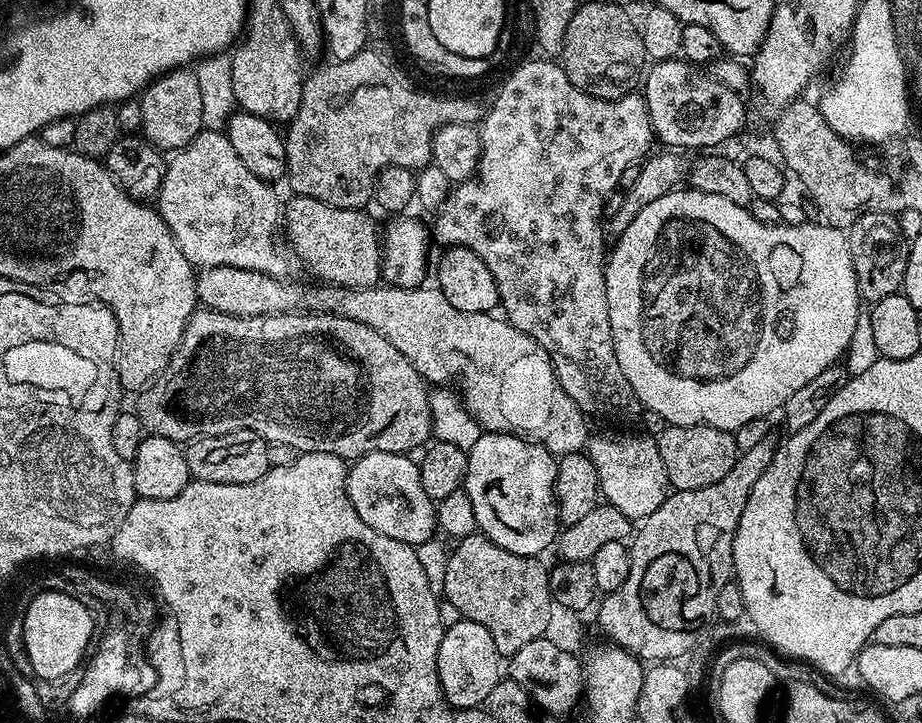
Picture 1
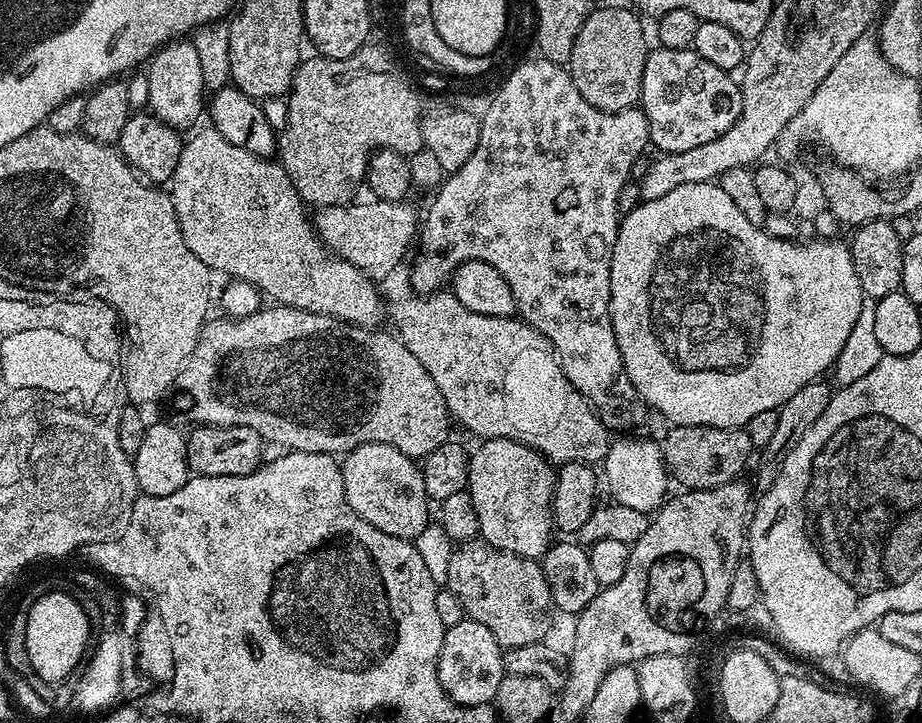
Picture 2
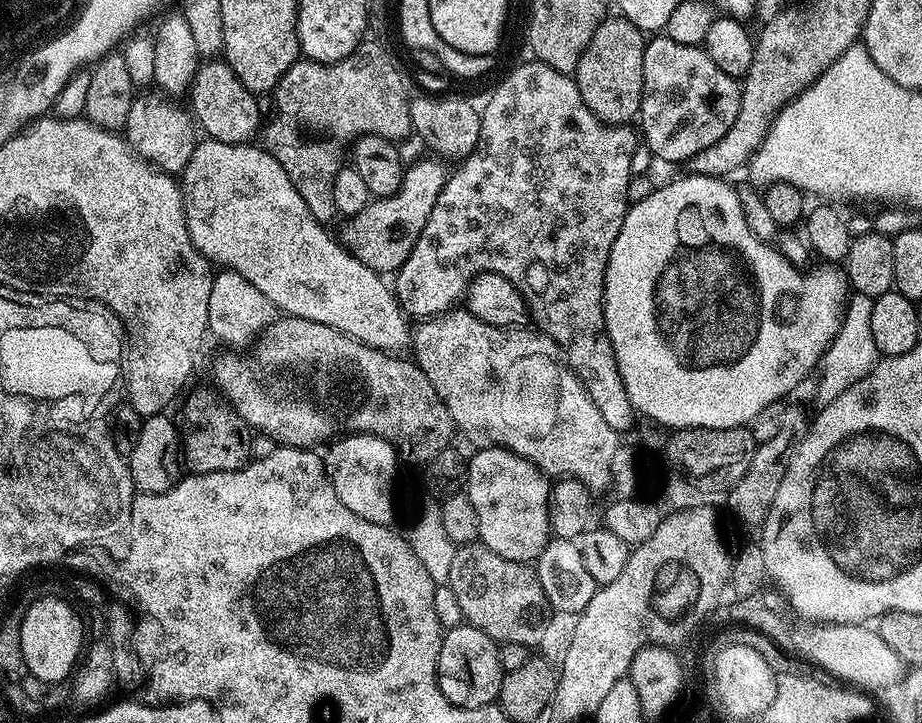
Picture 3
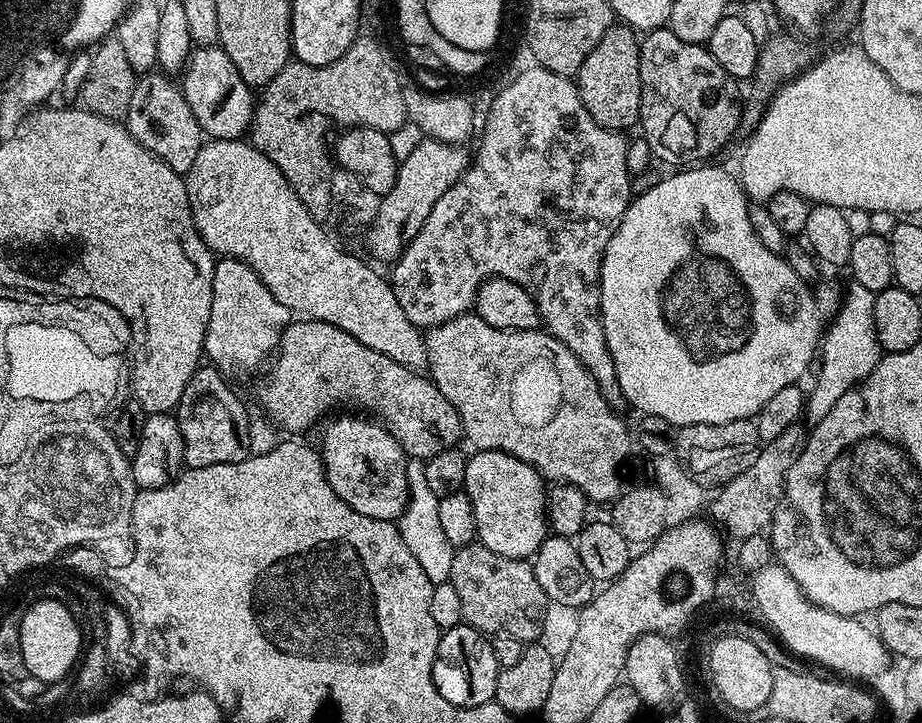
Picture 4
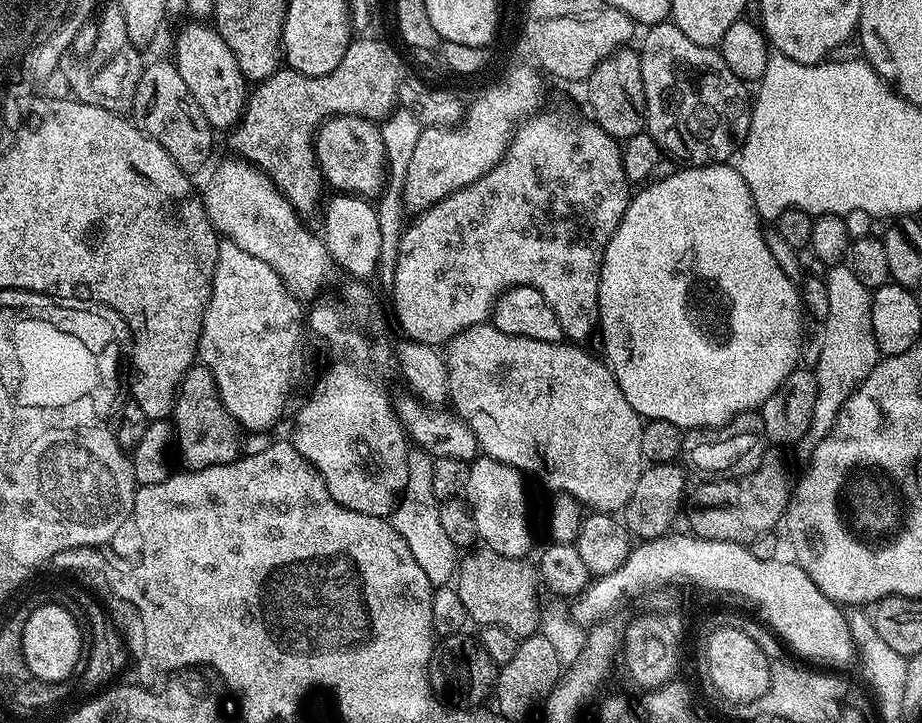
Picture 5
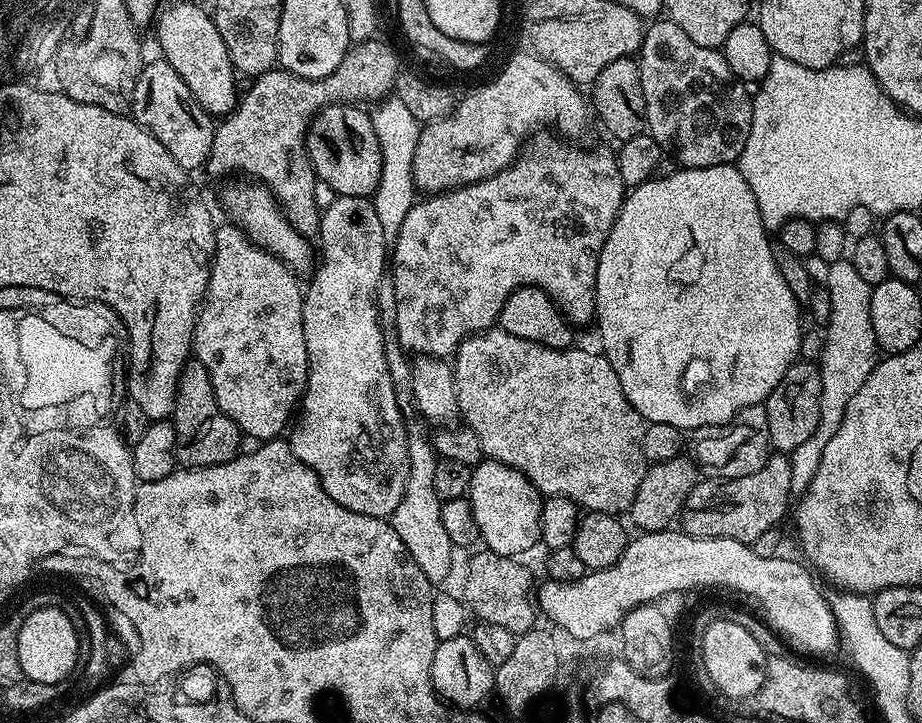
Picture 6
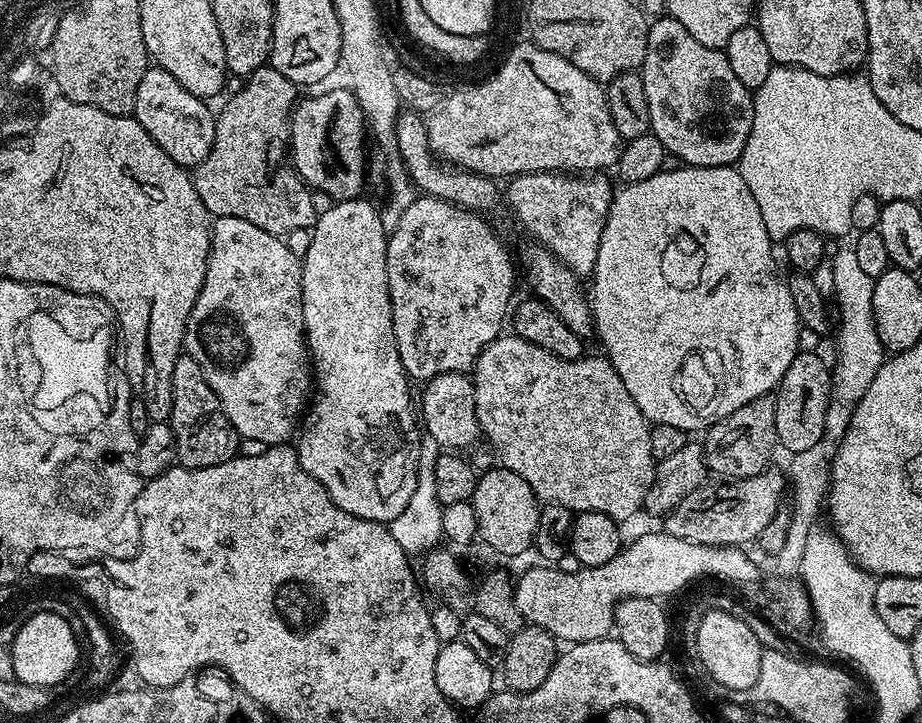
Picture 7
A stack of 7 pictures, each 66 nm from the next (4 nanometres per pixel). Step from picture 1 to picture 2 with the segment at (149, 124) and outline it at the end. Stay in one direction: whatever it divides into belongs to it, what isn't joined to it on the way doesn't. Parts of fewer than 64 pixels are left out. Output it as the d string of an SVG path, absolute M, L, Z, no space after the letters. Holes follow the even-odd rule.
M181 38L157 51L147 65L149 78L148 108L171 128L185 130L206 112L206 85L203 82L201 60L193 41ZM205 92L205 96L204 96Z

